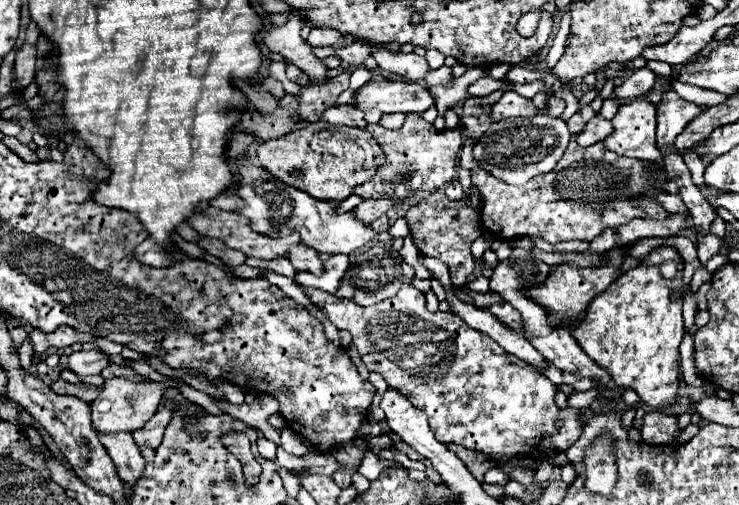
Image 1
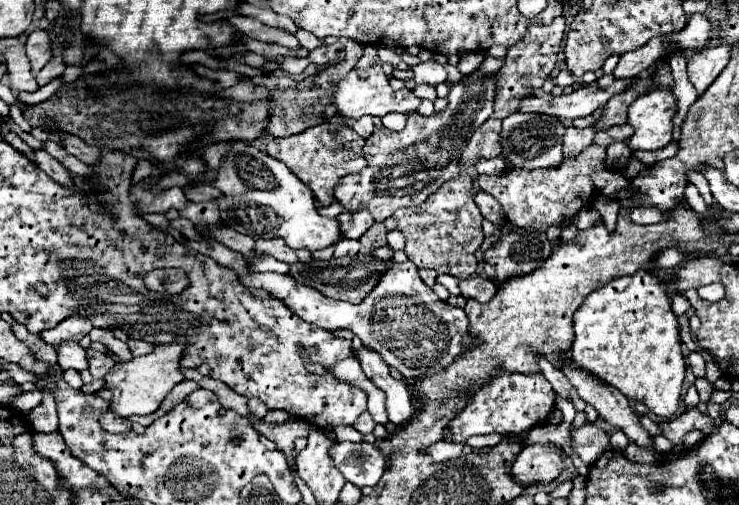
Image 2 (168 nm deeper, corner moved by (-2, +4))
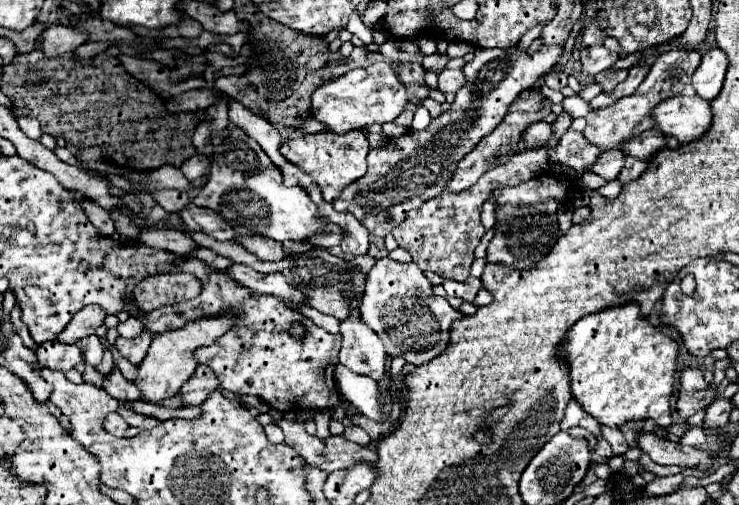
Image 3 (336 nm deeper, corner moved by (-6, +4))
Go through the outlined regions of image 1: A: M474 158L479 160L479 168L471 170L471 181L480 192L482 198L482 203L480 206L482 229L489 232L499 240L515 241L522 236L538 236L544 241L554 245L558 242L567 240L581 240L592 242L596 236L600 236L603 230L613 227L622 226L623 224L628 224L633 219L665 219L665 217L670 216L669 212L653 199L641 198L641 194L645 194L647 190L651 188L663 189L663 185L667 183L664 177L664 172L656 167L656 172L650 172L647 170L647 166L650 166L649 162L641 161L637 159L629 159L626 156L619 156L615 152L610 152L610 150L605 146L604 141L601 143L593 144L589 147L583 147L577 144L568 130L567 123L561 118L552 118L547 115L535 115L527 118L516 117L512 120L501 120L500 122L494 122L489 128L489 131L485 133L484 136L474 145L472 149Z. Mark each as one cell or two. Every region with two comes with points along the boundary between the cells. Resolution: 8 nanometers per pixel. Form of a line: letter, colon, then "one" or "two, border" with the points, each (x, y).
A: two, border (572, 137), (556, 166), (551, 171), (537, 174), (523, 184), (507, 183), (480, 167)

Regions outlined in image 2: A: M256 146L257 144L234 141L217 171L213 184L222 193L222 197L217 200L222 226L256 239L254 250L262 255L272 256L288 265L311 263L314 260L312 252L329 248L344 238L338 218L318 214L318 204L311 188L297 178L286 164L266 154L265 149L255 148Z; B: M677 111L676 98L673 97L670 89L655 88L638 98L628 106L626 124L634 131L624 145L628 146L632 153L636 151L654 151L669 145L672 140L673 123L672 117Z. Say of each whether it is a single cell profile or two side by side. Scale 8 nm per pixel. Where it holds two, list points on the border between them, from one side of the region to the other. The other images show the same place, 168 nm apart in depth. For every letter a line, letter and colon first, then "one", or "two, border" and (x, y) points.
A: two, border (256, 239), (258, 237), (270, 238), (278, 236), (291, 247), (306, 248), (311, 252)
B: one

